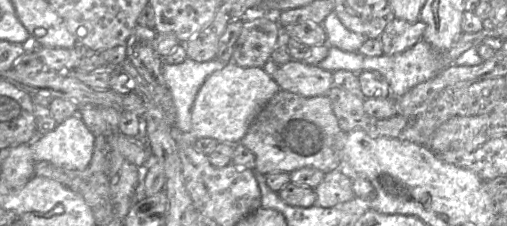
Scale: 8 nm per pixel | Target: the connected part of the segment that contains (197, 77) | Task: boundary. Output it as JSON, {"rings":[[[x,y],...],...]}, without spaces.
{"rings":[[[189,58],[176,65],[163,63],[162,75],[176,108],[176,125],[183,133],[191,130],[192,107],[200,88],[211,74],[226,65],[218,59],[196,62]]]}

